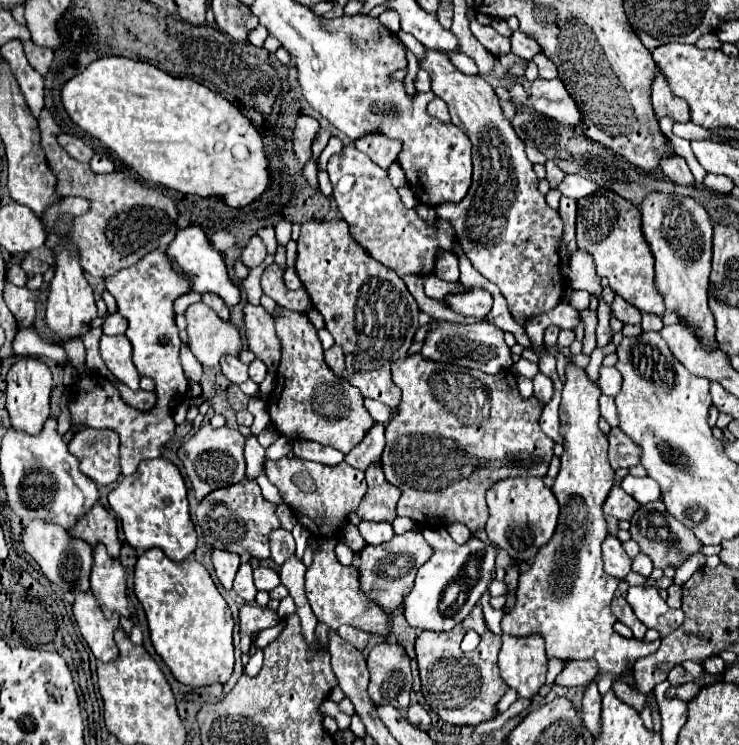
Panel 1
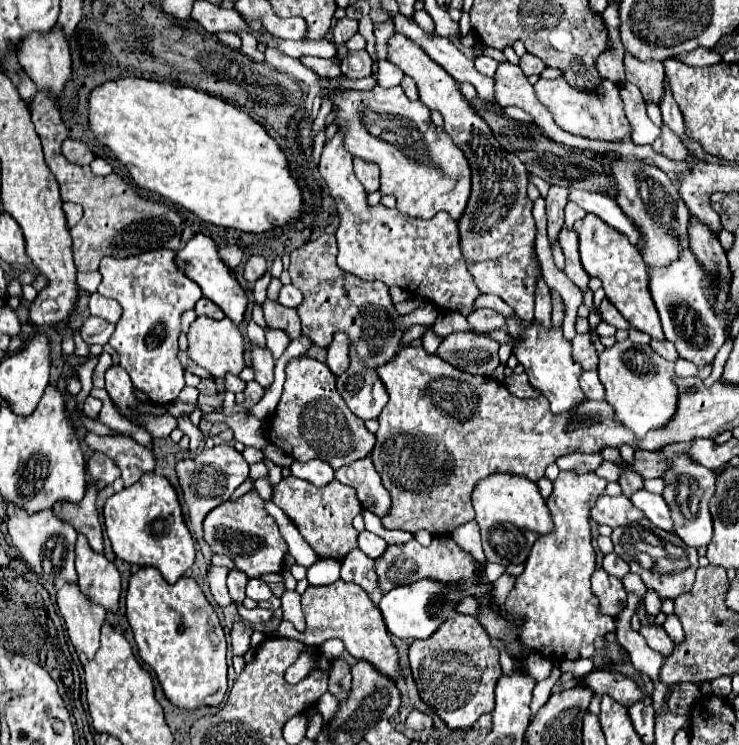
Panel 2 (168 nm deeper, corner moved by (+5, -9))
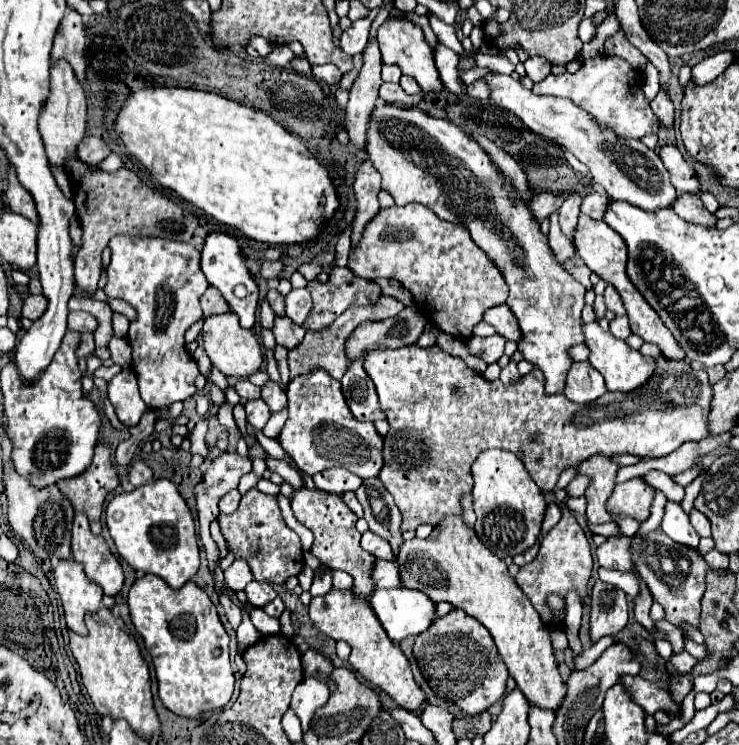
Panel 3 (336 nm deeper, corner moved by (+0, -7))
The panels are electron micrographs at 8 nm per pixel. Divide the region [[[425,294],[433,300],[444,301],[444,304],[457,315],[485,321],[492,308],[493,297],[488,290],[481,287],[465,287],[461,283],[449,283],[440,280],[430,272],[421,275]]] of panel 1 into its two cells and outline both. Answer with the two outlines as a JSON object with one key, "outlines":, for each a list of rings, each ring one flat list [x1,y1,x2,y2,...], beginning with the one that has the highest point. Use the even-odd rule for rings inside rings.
{"outlines":[[[432,272,421,275,421,278,423,279,425,294,433,298,433,300,443,301,446,295,467,291,467,287,461,283,444,282,444,280,440,280,440,278]],[[467,287,467,291,446,295,444,304,457,315,485,321,486,315,492,308,492,294,481,287]]]}

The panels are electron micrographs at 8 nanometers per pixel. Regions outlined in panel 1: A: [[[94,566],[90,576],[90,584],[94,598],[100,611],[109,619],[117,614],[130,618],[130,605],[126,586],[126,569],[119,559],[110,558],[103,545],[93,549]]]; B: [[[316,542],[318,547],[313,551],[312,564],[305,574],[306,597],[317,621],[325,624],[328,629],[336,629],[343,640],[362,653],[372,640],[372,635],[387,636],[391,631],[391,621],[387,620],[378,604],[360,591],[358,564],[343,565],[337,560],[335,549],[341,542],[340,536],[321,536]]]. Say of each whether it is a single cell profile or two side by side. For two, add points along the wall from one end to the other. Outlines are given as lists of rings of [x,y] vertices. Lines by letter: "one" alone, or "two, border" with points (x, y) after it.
A: one
B: two, border (337, 630), (343, 624), (349, 624), (369, 631), (372, 634)

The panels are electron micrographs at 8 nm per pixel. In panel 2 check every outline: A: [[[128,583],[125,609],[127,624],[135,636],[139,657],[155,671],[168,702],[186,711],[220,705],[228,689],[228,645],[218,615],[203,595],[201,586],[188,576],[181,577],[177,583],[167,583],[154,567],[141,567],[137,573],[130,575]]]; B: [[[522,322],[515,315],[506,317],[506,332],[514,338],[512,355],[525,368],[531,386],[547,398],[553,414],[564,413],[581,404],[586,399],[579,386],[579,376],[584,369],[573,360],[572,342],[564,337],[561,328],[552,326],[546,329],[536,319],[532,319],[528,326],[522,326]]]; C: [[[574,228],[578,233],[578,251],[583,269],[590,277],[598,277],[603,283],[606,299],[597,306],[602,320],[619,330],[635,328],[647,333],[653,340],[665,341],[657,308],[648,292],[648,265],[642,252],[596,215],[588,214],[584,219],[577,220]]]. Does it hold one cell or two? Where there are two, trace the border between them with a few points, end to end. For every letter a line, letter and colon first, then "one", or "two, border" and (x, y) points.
A: one
B: one
C: two, border (606, 297), (618, 312), (631, 327)

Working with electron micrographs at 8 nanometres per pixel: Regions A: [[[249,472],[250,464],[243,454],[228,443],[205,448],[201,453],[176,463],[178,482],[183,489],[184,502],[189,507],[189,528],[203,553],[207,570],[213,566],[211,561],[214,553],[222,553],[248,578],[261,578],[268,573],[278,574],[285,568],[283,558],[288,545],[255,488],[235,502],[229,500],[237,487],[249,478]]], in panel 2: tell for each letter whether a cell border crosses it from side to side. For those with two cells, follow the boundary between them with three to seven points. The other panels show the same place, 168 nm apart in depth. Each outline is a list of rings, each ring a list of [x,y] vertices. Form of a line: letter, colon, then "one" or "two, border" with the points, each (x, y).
A: two, border (228, 500), (215, 506), (206, 515), (202, 523), (203, 539), (214, 552)

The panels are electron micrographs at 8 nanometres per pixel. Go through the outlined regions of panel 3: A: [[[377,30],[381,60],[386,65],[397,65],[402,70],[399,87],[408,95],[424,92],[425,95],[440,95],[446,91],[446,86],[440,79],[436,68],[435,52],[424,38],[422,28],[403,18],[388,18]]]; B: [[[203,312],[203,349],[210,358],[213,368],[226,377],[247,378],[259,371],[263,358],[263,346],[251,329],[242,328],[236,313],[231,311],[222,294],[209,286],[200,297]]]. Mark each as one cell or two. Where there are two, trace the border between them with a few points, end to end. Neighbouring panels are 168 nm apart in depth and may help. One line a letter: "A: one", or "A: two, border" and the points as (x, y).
A: two, border (403, 75), (410, 75), (417, 82), (421, 91)
B: two, border (230, 311), (210, 314), (203, 318)

